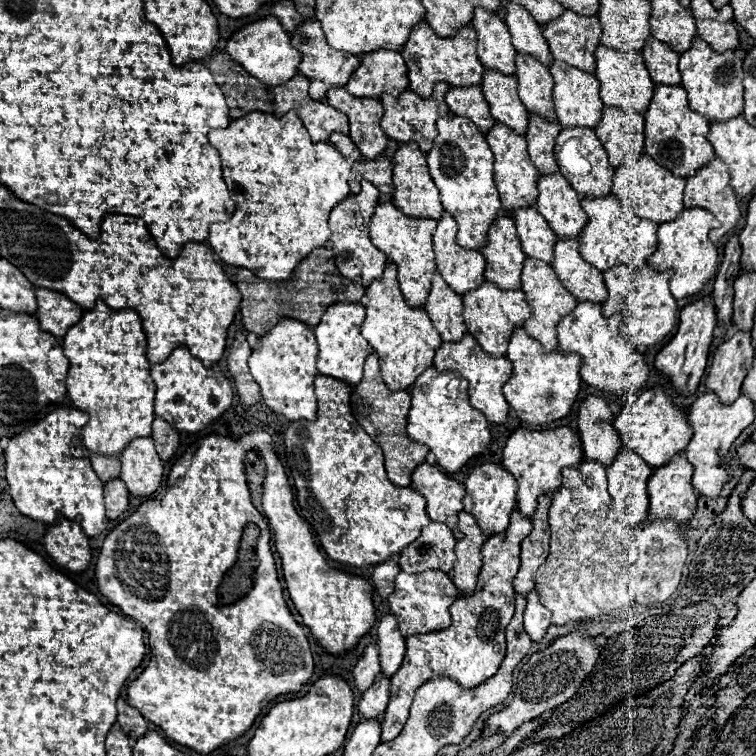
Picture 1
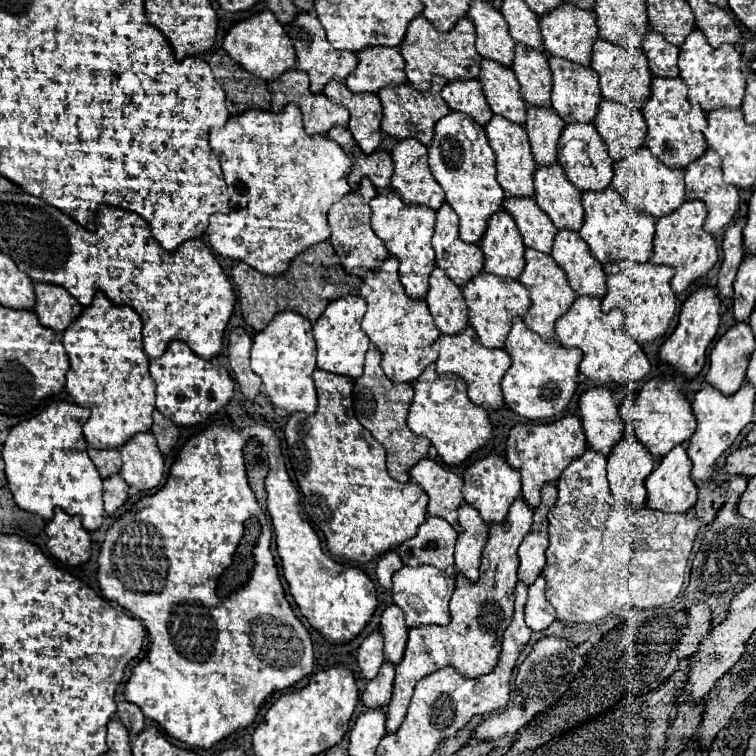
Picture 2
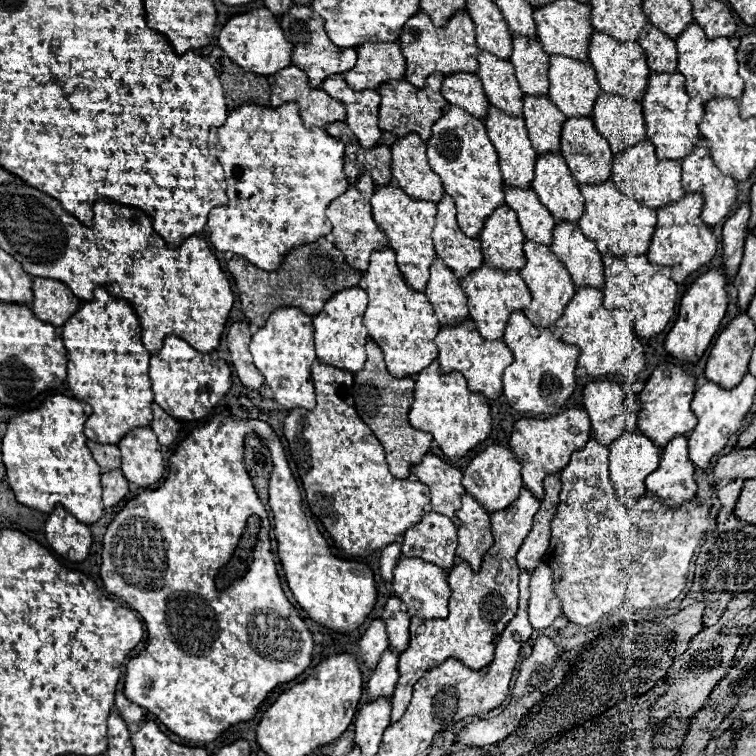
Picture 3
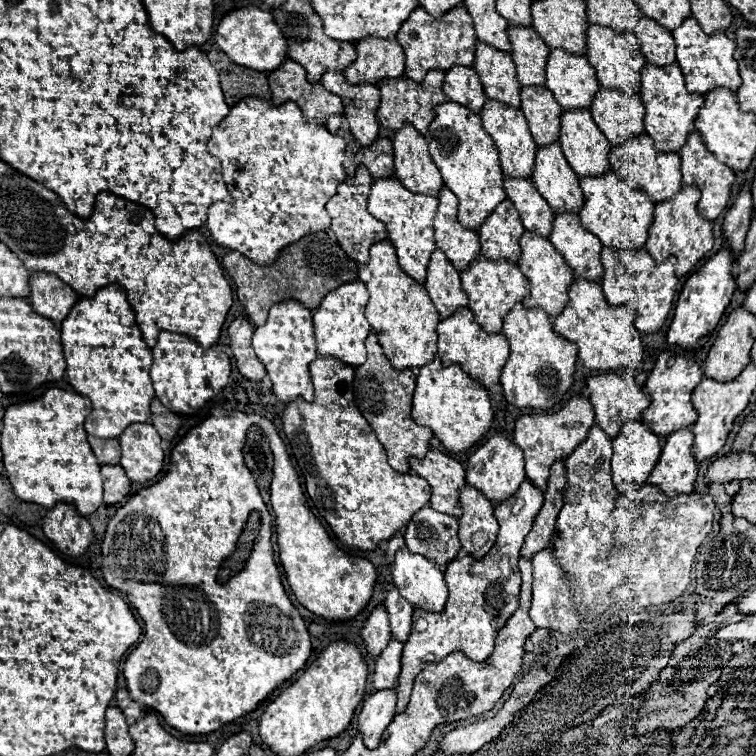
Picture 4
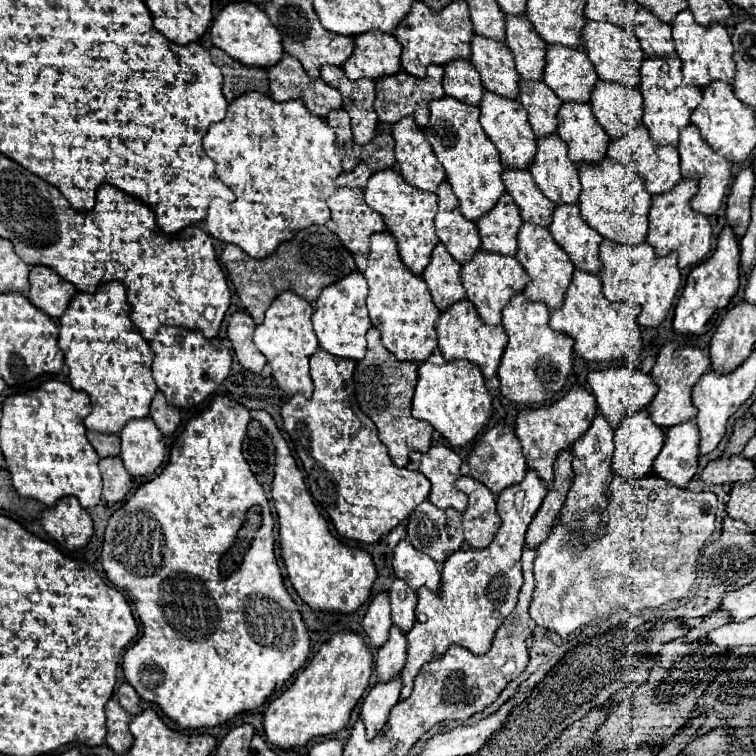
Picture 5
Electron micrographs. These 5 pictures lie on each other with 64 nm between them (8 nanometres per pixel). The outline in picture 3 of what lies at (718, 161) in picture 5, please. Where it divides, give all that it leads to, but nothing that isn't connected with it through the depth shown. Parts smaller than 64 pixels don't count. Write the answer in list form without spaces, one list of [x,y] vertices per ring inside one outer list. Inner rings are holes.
[[[702,140],[696,150],[686,156],[682,160],[682,184],[684,184],[684,190],[686,192],[694,192],[694,194],[702,194],[704,198],[704,208],[702,208],[702,222],[708,226],[708,228],[714,228],[718,226],[720,222],[724,222],[730,214],[732,214],[732,208],[738,200],[738,188],[736,188],[736,182],[730,178],[730,176],[724,176],[714,160],[712,160],[712,154],[710,154],[710,146]]]

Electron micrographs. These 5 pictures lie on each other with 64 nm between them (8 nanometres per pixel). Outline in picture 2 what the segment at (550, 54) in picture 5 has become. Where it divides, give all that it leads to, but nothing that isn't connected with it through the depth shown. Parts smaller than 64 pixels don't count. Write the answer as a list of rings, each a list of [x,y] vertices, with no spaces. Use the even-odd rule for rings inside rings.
[[[550,58],[550,70],[552,70],[552,108],[566,124],[592,124],[598,106],[600,106],[600,86],[598,86],[598,74],[592,68],[584,68],[580,64],[568,62],[564,58]]]

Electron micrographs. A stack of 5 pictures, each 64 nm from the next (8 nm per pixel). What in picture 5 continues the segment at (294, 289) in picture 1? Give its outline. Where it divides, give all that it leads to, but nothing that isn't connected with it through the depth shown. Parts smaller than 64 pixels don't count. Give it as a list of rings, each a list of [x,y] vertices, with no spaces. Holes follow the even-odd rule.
[[[310,226],[300,230],[290,242],[280,244],[278,250],[264,260],[250,258],[238,246],[228,244],[222,252],[222,264],[228,270],[228,278],[232,280],[238,298],[244,302],[246,312],[254,318],[256,324],[262,324],[264,312],[282,292],[294,290],[300,298],[314,302],[326,286],[356,270],[352,254],[342,248],[338,236],[332,234],[326,226]]]

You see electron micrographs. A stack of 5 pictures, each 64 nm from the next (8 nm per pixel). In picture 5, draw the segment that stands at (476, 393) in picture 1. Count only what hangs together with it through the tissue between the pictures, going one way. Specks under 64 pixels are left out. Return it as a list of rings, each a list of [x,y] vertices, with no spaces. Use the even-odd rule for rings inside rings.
[[[462,300],[454,306],[450,306],[446,312],[440,314],[436,322],[436,332],[438,332],[438,346],[444,356],[444,360],[468,360],[474,366],[484,372],[484,378],[494,378],[496,370],[500,366],[504,348],[508,344],[506,332],[502,326],[486,326],[480,322],[478,312],[468,300]]]

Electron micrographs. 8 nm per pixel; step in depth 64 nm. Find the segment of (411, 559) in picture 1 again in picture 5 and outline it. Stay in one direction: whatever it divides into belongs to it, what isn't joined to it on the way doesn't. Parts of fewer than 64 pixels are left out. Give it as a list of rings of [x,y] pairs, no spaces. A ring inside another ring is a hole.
[[[422,502],[408,518],[406,532],[410,544],[426,552],[434,562],[444,562],[464,544],[462,514],[456,510],[440,510],[430,502]]]

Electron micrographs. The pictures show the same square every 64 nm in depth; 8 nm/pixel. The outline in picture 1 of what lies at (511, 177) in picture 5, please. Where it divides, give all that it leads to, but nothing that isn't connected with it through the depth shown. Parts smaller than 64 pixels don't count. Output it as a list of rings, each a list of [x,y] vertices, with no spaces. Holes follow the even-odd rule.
[[[536,208],[516,210],[516,228],[524,254],[534,256],[538,260],[546,260],[546,264],[552,264],[554,244],[558,238],[548,228],[546,220],[538,216]]]

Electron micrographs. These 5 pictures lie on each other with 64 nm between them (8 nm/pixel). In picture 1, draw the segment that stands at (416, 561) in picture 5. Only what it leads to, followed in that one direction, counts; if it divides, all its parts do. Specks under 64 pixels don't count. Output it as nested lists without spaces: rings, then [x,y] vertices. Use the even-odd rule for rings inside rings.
[[[400,572],[396,576],[394,592],[388,598],[390,612],[398,620],[398,628],[404,638],[410,634],[426,634],[426,632],[440,632],[442,628],[450,626],[450,604],[458,598],[458,592],[444,572],[422,572],[422,574],[406,574]]]

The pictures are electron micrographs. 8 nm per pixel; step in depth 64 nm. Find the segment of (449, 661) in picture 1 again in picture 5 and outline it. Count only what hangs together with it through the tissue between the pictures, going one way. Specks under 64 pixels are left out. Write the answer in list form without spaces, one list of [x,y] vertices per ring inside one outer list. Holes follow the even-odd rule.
[[[528,470],[524,480],[516,486],[506,488],[498,496],[496,512],[502,520],[492,544],[484,550],[460,550],[454,552],[442,570],[442,590],[440,596],[434,596],[430,590],[422,588],[416,604],[416,620],[426,616],[426,622],[416,622],[412,630],[406,634],[406,664],[402,670],[402,692],[400,700],[406,700],[412,692],[412,680],[420,672],[420,668],[432,660],[438,660],[446,654],[446,648],[458,644],[462,648],[470,648],[470,652],[484,654],[490,650],[494,632],[500,624],[510,616],[516,608],[518,592],[522,586],[522,566],[520,554],[524,548],[524,534],[536,516],[548,488],[546,484],[534,476],[534,470]]]

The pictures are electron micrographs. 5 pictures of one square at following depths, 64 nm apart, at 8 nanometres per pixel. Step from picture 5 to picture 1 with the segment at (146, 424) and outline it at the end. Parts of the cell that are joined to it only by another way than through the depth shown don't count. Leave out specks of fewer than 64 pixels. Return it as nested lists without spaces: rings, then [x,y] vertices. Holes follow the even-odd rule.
[[[152,438],[132,440],[120,454],[120,480],[132,496],[150,496],[160,488],[164,466],[154,450]]]

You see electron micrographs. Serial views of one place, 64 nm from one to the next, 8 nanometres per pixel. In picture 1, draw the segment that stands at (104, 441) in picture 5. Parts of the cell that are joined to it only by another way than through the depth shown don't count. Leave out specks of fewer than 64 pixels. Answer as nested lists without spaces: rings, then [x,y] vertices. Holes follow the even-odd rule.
[[[90,454],[90,460],[92,460],[92,468],[96,470],[98,478],[104,484],[114,480],[114,478],[118,478],[118,474],[120,474],[118,456],[96,456],[96,454]]]

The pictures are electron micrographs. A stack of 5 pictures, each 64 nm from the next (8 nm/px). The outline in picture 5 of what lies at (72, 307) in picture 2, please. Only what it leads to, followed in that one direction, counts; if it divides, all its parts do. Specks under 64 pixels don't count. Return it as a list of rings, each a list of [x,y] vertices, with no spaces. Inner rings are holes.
[[[40,266],[30,270],[30,292],[26,294],[26,298],[44,314],[60,318],[74,296],[76,288],[50,268]]]

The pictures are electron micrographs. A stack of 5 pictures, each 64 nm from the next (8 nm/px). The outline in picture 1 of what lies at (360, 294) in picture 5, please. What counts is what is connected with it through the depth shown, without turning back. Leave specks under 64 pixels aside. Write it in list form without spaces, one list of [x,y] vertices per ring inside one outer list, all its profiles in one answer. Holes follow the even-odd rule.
[[[332,304],[324,312],[320,324],[314,328],[318,348],[320,348],[318,374],[342,380],[350,386],[354,386],[362,380],[362,368],[366,362],[366,356],[372,352],[370,344],[360,334],[362,320],[364,320],[364,306],[362,304]]]

